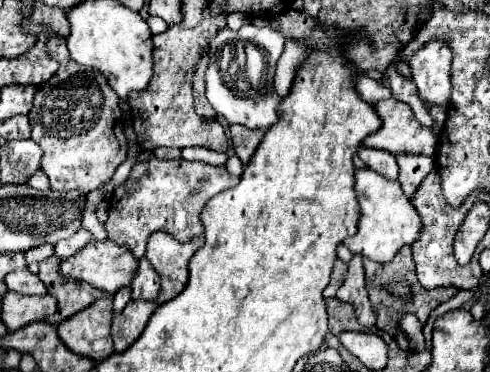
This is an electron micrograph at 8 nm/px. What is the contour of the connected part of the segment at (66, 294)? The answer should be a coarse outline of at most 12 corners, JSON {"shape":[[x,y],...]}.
{"shape":[[61,258],[39,264],[39,278],[59,304],[53,326],[105,296],[87,282],[59,276]]}

